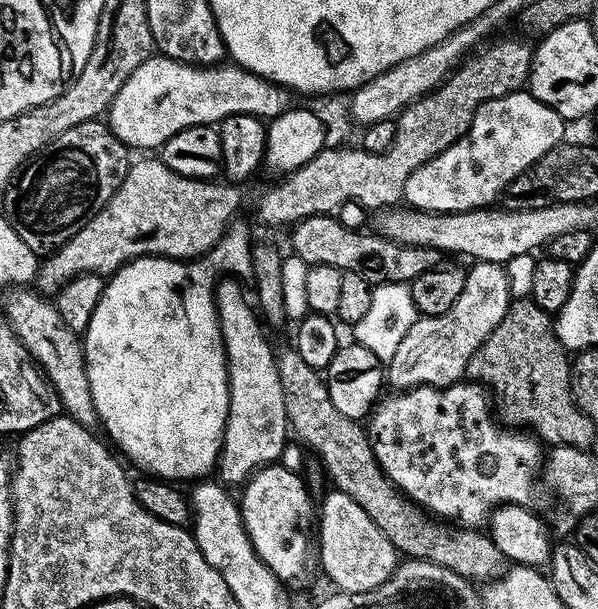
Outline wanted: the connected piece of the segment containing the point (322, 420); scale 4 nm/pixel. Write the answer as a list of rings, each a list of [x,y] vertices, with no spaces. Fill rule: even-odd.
[[[293,347],[286,348],[277,353],[278,369],[280,370],[280,390],[284,390],[284,410],[286,411],[286,423],[289,431],[306,448],[311,448],[316,455],[322,459],[326,472],[335,489],[348,494],[353,502],[361,507],[376,522],[376,526],[387,535],[392,546],[397,549],[403,557],[411,560],[427,560],[433,564],[439,564],[445,568],[451,568],[456,574],[460,574],[471,582],[489,582],[497,580],[504,571],[504,557],[491,540],[489,535],[482,530],[471,530],[461,526],[451,526],[446,522],[439,522],[431,518],[423,509],[419,508],[414,501],[403,496],[394,483],[382,473],[378,459],[374,457],[374,451],[370,445],[370,437],[367,429],[359,421],[352,418],[344,418],[336,406],[332,406],[332,398],[328,398],[328,386],[326,385],[323,373],[317,368],[308,366],[304,358]]]

